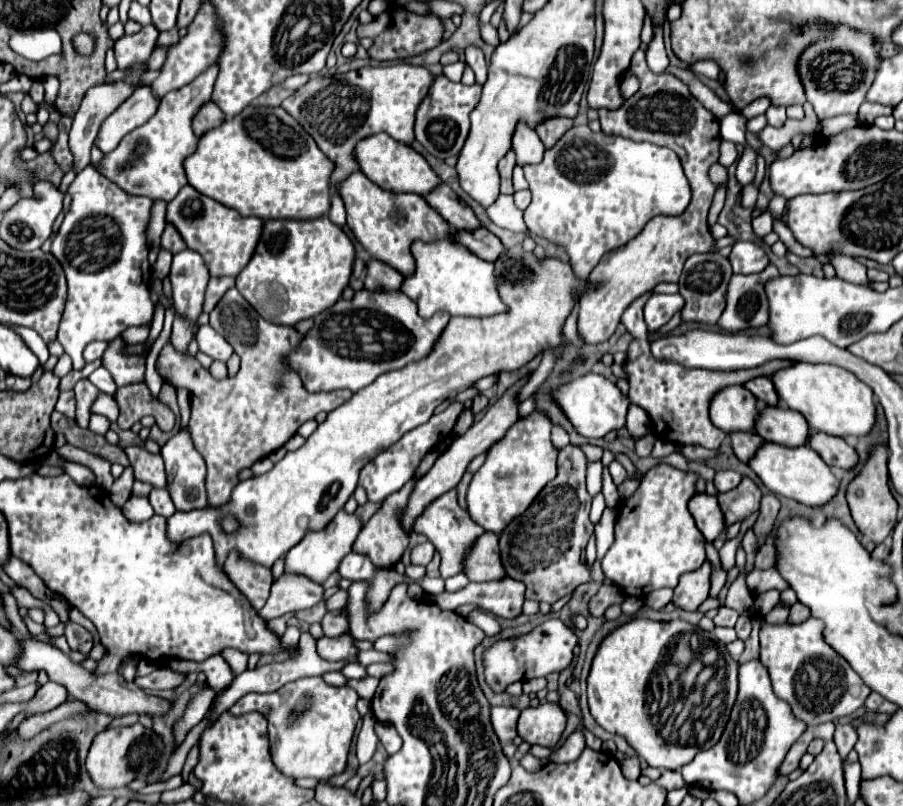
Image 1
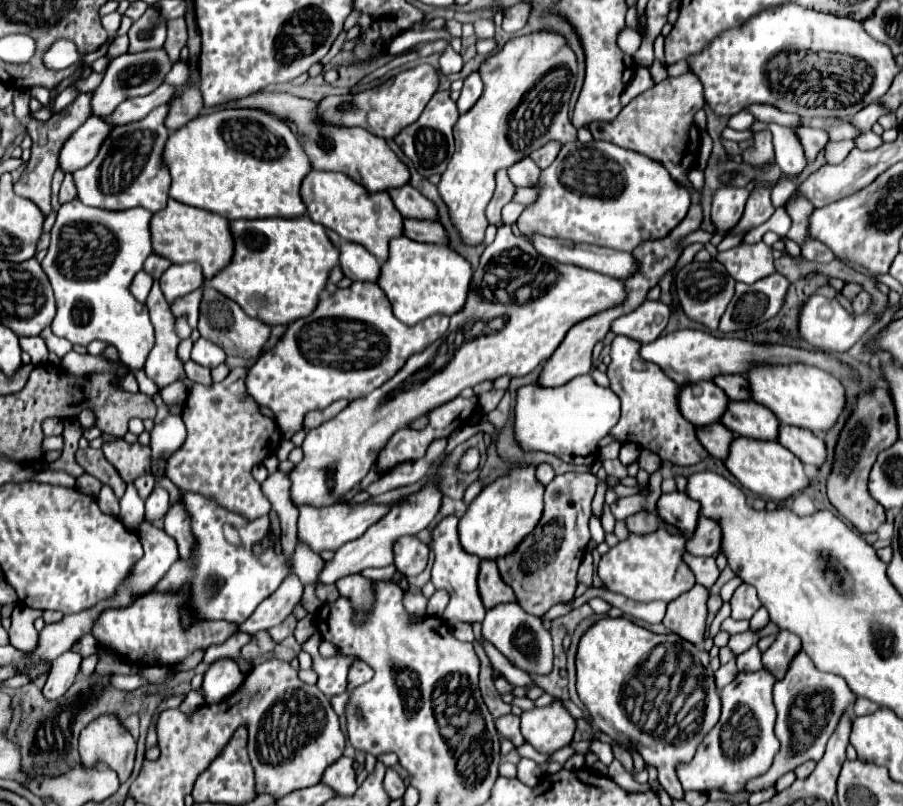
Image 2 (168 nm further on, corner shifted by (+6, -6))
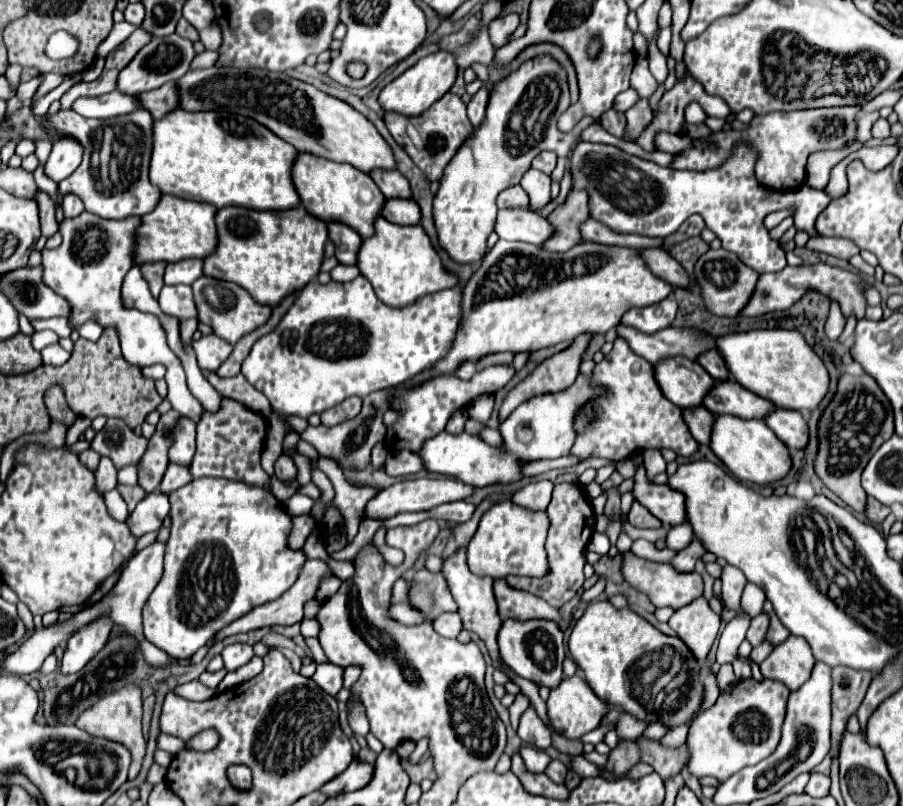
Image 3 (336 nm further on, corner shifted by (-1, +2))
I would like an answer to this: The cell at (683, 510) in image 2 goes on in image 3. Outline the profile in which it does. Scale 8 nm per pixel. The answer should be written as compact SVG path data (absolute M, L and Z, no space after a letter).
M642 453L632 457L636 463L636 484L634 484L634 498L646 506L664 526L678 526L686 522L684 518L684 494L672 490L670 486L658 486L646 480L646 470Z

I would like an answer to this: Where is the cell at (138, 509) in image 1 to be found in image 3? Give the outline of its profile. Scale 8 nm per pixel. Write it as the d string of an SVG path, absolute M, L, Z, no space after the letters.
M126 466L126 468L118 470L118 480L122 480L124 484L130 484L130 486L138 486L138 470L134 466Z

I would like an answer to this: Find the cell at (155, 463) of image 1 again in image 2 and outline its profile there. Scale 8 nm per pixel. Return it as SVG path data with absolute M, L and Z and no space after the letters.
M117 438L113 442L103 442L101 450L125 482L133 482L137 476L151 472L149 470L149 460L151 460L149 446L141 446L139 442L127 444L125 440Z

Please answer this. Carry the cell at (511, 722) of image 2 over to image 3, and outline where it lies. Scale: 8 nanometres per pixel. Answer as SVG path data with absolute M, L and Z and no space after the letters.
M528 708L522 716L520 716L520 728L518 728L518 736L522 738L522 742L526 744L534 744L538 748L548 748L550 746L550 730L548 726L544 726L544 722L540 720L540 716Z

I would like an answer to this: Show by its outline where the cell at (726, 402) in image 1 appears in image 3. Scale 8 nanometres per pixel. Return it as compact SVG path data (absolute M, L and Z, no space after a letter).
M670 358L654 366L656 380L668 400L680 408L700 406L704 394L712 390L716 380L698 364L686 358Z

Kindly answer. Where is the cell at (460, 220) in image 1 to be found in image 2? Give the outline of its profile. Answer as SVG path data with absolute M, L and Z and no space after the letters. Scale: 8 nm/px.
M409 184L401 188L387 188L387 194L403 218L437 220L437 208L433 206L433 202L429 202L423 194L413 190Z

